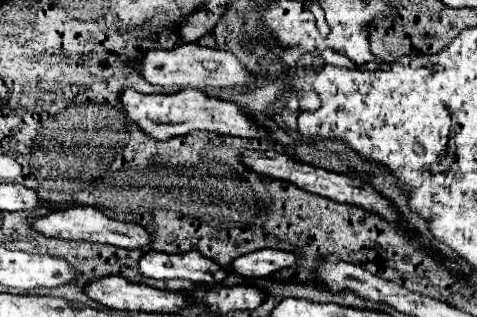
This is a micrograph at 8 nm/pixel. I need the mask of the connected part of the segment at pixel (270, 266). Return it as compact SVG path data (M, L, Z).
M259 249L253 253L247 253L233 261L233 271L241 275L253 275L253 277L267 277L281 269L297 267L297 255L281 249Z

